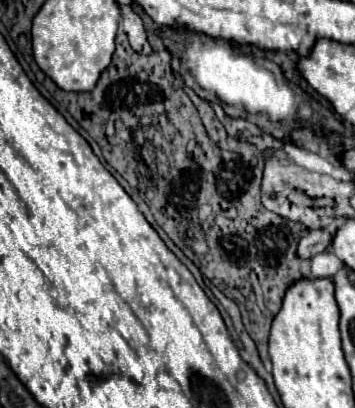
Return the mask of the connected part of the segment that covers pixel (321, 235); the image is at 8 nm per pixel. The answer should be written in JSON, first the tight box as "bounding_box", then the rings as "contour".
{"bounding_box":[298,229,334,259],"contour":[[[328,229],[308,231],[308,233],[300,239],[300,243],[298,243],[298,255],[308,259],[308,257],[314,257],[316,253],[330,251],[332,237],[334,237],[334,233],[332,233],[332,231],[328,231]]]}

